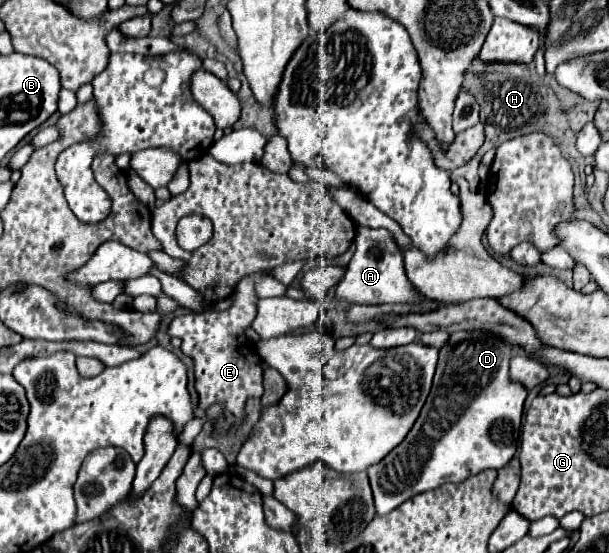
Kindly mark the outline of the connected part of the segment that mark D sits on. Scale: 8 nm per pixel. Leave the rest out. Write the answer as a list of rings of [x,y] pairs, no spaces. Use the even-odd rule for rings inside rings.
[[[453,333],[447,345],[439,353],[439,363],[433,379],[433,389],[421,409],[419,419],[407,433],[407,437],[379,463],[367,469],[377,515],[385,515],[411,499],[413,495],[437,489],[445,483],[459,483],[483,469],[501,469],[517,451],[521,433],[521,413],[527,391],[521,383],[513,383],[507,375],[511,359],[511,347],[497,335],[489,333]]]

